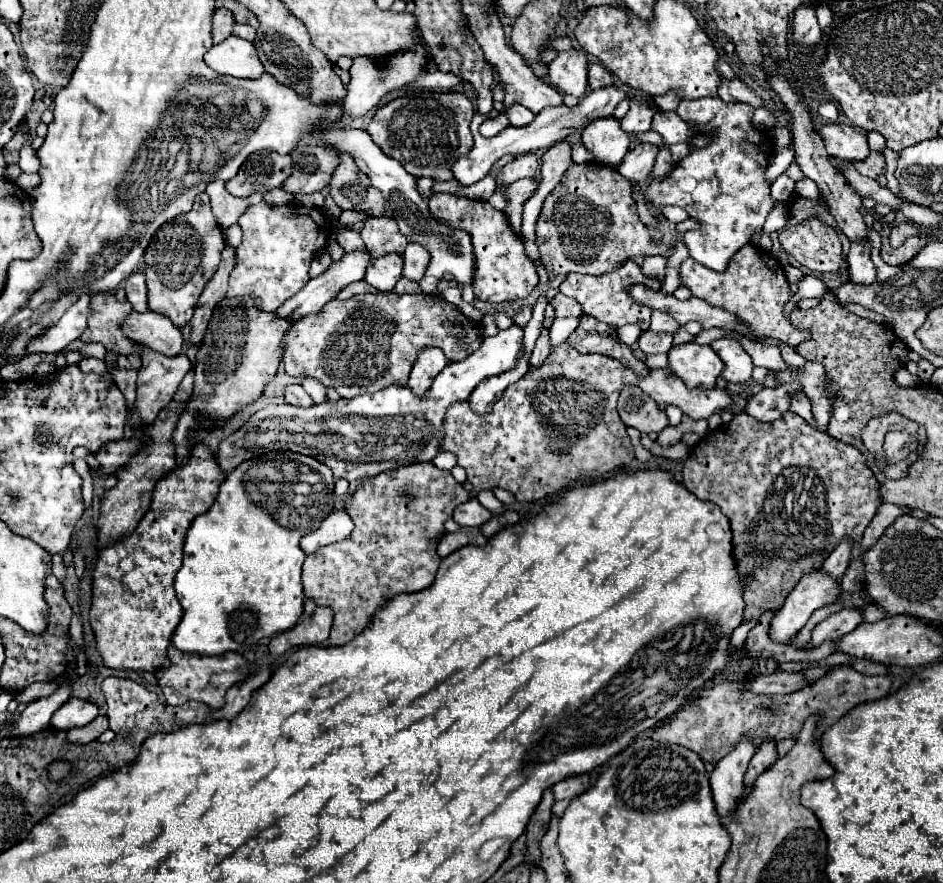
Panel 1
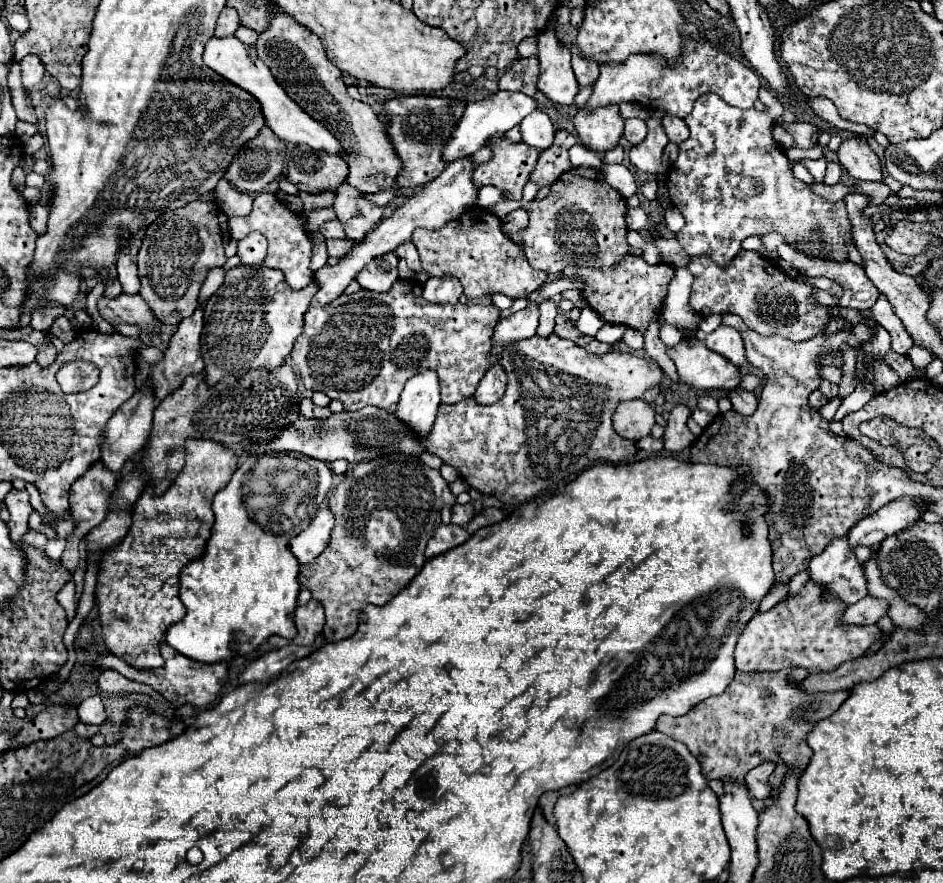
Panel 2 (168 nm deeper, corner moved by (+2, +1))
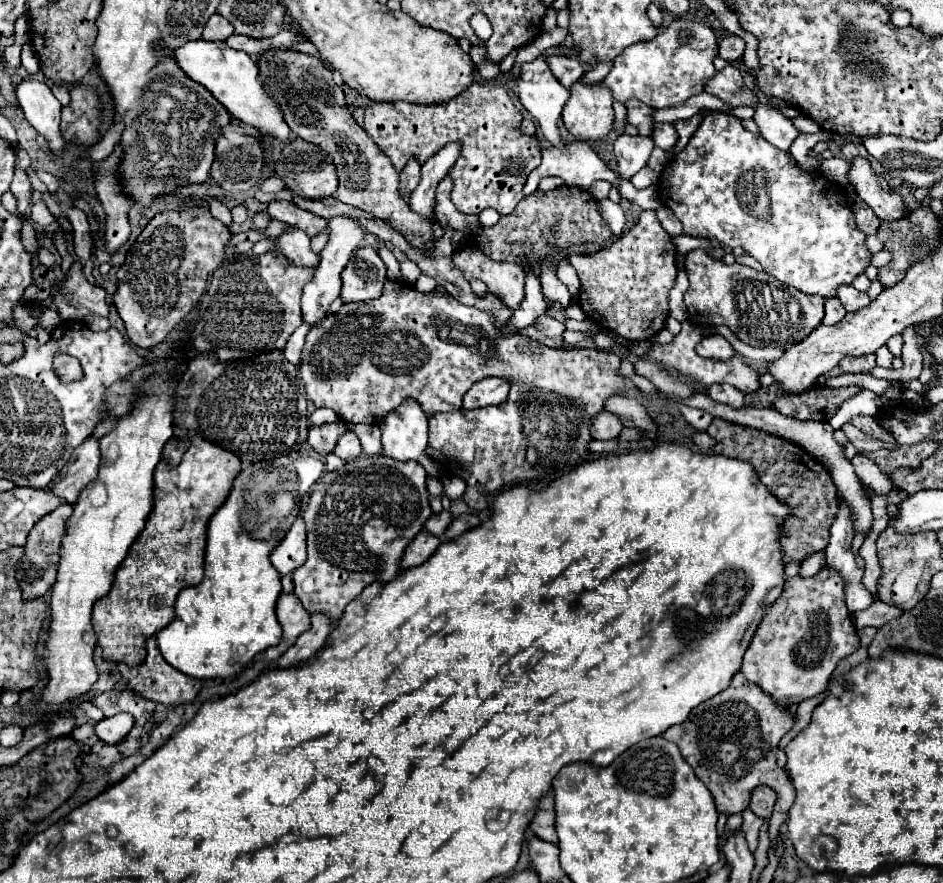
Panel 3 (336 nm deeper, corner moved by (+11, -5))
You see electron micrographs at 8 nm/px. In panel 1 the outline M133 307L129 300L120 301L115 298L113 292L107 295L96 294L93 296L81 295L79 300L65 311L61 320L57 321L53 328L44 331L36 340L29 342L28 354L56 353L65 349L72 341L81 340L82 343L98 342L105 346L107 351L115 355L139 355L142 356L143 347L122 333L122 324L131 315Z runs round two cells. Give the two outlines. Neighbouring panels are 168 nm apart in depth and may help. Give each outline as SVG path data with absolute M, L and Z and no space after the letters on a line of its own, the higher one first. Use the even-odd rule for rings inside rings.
M108 292L107 295L91 296L91 305L88 328L80 337L82 343L102 343L107 351L112 351L115 355L139 355L141 358L141 344L122 333L123 322L134 311L129 300L117 300L113 292Z
M81 295L53 328L47 329L36 340L29 342L28 354L49 354L65 349L72 341L79 340L81 334L87 330L91 314L91 296Z

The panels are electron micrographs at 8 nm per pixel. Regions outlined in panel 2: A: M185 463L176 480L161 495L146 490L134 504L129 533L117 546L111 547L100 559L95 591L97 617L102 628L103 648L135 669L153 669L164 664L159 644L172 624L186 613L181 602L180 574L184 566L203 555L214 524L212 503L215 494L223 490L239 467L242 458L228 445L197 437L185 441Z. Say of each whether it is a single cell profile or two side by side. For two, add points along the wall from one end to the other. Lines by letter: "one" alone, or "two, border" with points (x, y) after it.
A: one

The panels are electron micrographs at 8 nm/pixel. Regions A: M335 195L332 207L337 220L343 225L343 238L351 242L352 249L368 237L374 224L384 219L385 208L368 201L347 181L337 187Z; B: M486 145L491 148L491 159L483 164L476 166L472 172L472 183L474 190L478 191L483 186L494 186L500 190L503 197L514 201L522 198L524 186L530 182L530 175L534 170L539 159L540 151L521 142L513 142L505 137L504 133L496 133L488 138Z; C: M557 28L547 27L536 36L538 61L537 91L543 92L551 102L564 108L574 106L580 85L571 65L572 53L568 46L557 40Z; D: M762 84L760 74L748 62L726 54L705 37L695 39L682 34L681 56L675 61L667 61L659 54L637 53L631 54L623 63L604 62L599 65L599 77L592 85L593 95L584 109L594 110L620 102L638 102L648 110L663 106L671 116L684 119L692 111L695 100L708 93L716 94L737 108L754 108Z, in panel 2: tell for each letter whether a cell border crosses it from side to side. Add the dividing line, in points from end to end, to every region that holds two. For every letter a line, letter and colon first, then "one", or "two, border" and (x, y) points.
A: one
B: one
C: one
D: one

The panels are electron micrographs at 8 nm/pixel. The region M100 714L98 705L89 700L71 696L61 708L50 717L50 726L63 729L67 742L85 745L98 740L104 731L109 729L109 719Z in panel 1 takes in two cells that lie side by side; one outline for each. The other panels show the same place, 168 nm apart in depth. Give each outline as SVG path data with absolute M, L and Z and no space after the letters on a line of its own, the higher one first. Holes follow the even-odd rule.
M71 696L61 708L57 709L50 717L50 726L54 729L74 729L91 723L97 715L100 715L98 705L89 700Z
M100 714L85 726L68 729L66 731L67 742L81 746L98 740L100 735L109 729L109 719L107 718L106 715Z

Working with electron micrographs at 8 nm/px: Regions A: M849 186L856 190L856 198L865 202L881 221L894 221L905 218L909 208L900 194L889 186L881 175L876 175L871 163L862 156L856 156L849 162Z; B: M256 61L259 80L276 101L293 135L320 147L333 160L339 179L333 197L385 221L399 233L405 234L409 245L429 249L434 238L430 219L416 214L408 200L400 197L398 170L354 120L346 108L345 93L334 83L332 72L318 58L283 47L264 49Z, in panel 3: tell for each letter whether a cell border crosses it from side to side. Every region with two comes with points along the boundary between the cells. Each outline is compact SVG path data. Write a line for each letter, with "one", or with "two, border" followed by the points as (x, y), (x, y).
A: one
B: one

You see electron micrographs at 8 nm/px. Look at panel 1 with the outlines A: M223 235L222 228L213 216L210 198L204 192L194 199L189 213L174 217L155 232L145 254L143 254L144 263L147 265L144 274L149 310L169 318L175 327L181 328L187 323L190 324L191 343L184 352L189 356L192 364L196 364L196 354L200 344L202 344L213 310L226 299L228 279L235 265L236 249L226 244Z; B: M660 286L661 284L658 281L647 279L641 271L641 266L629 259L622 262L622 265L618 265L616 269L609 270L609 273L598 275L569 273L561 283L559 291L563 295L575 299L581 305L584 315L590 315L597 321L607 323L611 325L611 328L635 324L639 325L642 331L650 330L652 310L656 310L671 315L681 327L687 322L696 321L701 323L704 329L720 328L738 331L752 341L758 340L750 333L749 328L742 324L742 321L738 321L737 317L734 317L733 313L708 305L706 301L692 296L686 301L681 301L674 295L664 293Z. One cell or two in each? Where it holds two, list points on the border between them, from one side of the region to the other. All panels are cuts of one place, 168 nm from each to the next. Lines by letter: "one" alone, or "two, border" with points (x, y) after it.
A: two, border (225, 243), (221, 249), (219, 262), (214, 273), (205, 283), (198, 296), (190, 323)
B: two, border (660, 288), (651, 288), (639, 281), (633, 281), (625, 288), (638, 303), (651, 310)

